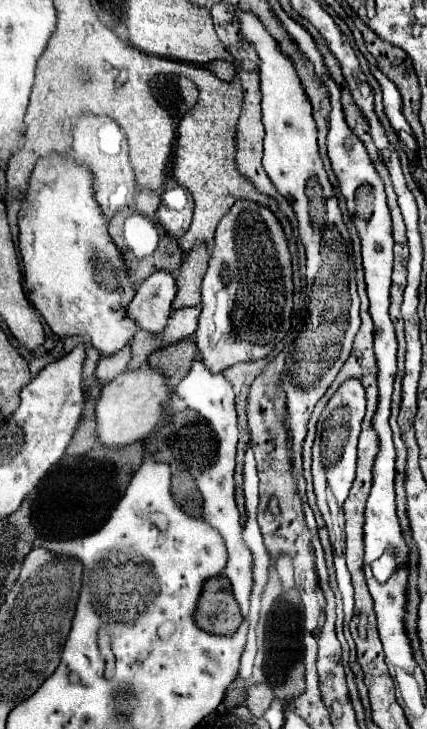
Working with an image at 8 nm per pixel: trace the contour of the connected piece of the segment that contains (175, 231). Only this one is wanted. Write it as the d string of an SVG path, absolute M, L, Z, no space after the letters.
M192 200L188 202L188 206L184 206L182 210L172 210L168 208L166 204L160 204L156 216L158 216L158 222L164 226L166 234L172 236L174 240L182 238L186 234L186 230L190 228L190 222L192 222Z

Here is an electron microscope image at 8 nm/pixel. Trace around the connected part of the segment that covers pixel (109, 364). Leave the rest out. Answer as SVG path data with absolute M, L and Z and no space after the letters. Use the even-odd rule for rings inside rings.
M126 346L126 348L122 348L120 352L116 352L116 354L112 354L112 356L100 358L94 376L96 376L100 382L110 382L110 380L114 380L116 376L120 376L120 374L128 368L130 356L132 356L130 346Z

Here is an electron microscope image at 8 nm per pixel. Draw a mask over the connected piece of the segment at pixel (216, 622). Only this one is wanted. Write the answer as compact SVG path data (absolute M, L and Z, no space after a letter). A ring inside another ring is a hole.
M214 576L204 582L194 622L210 634L232 634L242 622L240 608L232 596L226 576Z

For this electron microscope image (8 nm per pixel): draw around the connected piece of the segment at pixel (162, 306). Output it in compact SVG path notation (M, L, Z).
M154 272L136 290L134 300L128 306L128 318L150 334L162 334L176 296L176 284L172 274Z

